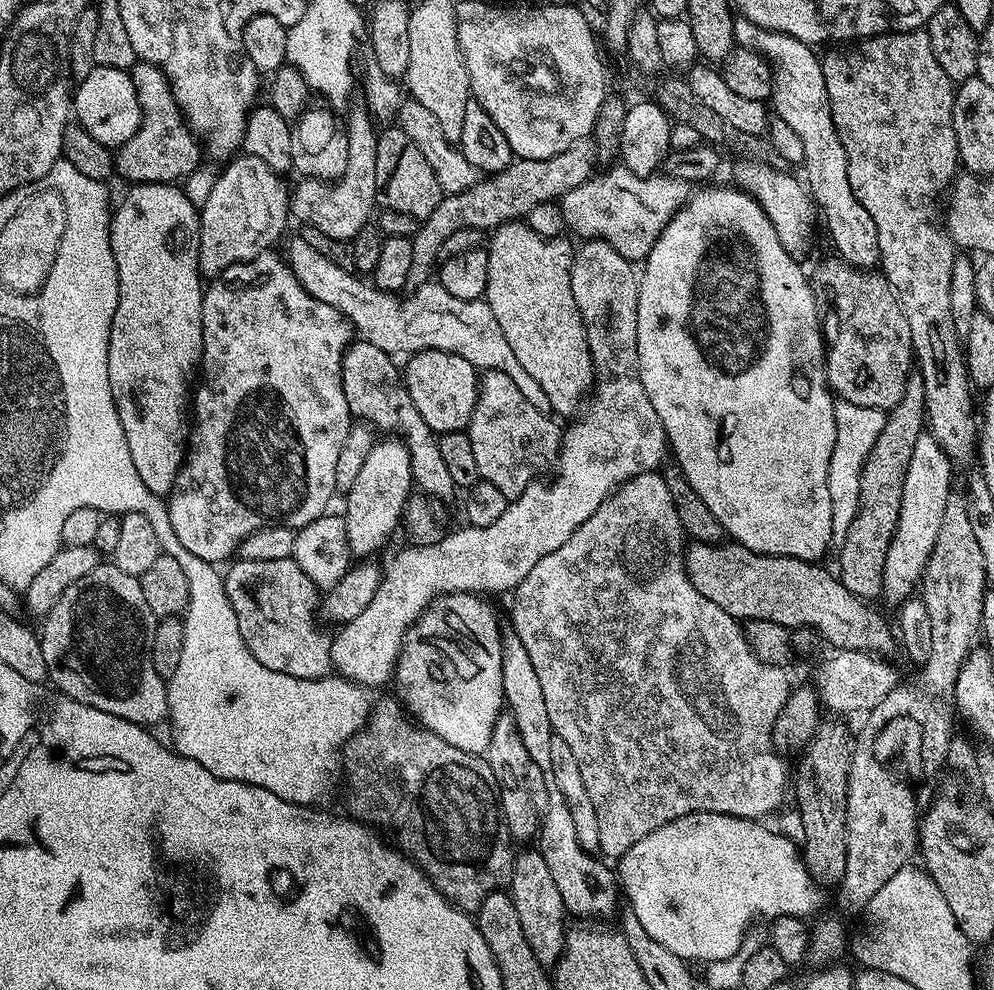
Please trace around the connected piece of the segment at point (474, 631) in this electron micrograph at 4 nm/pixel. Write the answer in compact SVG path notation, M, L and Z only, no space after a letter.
M449 592L437 596L409 626L396 659L394 673L395 695L415 723L438 734L438 738L450 742L450 746L477 754L487 753L490 730L494 730L494 722L505 707L500 641L502 624L496 621L495 610L484 600L487 599L470 592Z

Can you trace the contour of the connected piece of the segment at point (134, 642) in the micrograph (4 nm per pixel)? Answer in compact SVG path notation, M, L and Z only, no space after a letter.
M101 562L97 568L90 570L90 574L86 574L86 578L78 578L78 582L74 582L74 586L66 586L66 594L62 594L62 598L58 598L58 602L54 602L54 606L48 612L48 615L43 617L42 624L44 624L44 629L39 629L38 635L40 637L42 658L46 658L46 670L48 671L48 680L51 687L55 691L74 698L86 706L94 706L106 714L114 714L118 718L126 718L126 722L134 722L145 726L165 723L168 720L168 685L165 677L160 676L158 670L154 670L151 653L152 635L157 623L158 617L152 613L150 606L146 606L146 598L142 594L140 577L126 574L126 570L118 570L115 564L111 562Z

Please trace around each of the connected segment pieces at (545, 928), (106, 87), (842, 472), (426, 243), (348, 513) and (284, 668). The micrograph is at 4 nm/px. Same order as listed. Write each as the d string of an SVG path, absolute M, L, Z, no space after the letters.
M535 847L515 853L510 895L514 902L514 910L518 910L518 922L522 922L522 934L526 934L526 942L530 942L530 950L534 950L540 964L555 965L564 952L566 913L562 894L558 894L558 885L546 867L546 858L542 858L542 854Z
M92 68L90 74L86 74L86 78L75 85L72 110L75 123L83 126L86 134L113 150L130 142L140 125L138 90L134 90L131 75L122 68Z
M837 399L834 403L834 426L836 441L828 470L830 506L832 507L832 539L842 542L854 522L860 505L860 467L866 462L878 434L882 434L885 409L854 406L854 402Z
M585 138L566 146L566 150L562 150L562 154L557 156L541 160L513 159L512 164L506 166L506 170L485 175L477 180L474 186L458 194L444 195L442 202L434 206L434 214L419 221L416 231L410 237L412 241L410 275L406 277L404 288L415 290L433 279L434 269L440 260L442 242L446 242L450 234L455 234L463 228L494 230L500 224L508 224L511 220L527 217L528 213L539 204L559 201L567 192L592 179L596 167L595 143Z
M380 438L375 441L358 478L346 493L342 515L346 522L348 550L356 558L372 558L388 540L388 535L401 523L404 503L413 491L412 467L408 447L399 438Z
M291 558L278 562L237 559L235 563L227 565L224 585L250 654L254 654L266 670L278 670L278 674L307 680L329 675L333 671L332 636L316 628L322 596L314 582L302 574L302 568Z

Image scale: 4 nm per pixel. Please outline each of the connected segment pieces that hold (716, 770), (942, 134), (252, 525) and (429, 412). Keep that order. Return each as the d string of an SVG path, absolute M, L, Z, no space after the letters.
M659 471L640 474L620 485L590 518L586 518L586 522L582 522L582 526L578 526L578 530L574 530L574 534L570 534L570 538L566 538L566 542L562 542L562 546L558 546L558 550L546 554L546 558L522 578L511 597L510 626L518 638L522 638L522 646L526 646L526 654L530 654L530 663L538 673L554 736L570 746L578 762L586 793L594 804L594 814L598 814L598 842L605 857L624 856L626 850L630 850L638 838L646 838L650 830L658 830L658 826L666 826L666 822L691 812L721 812L747 820L768 818L764 816L770 815L783 802L784 791L790 788L790 764L788 768L787 762L772 749L776 720L790 693L785 669L779 664L763 664L744 637L741 621L694 590L684 569L685 547L682 522L678 522L678 510L674 510L674 498L670 498L663 475Z
M924 30L885 32L882 36L865 36L858 40L841 43L839 46L829 47L828 50L828 53L823 53L820 65L822 66L822 78L826 78L826 94L830 98L830 114L838 138L842 142L842 150L846 150L850 190L854 190L854 198L858 198L858 202L862 202L862 210L866 210L866 214L870 214L870 218L874 218L874 230L878 230L879 267L882 269L882 275L887 278L890 286L896 291L896 300L900 304L902 314L906 314L906 326L910 326L910 338L915 356L914 364L924 383L926 428L938 442L938 446L942 446L942 450L950 462L957 469L964 468L971 460L973 463L978 456L978 422L976 418L972 418L974 385L968 378L962 340L955 333L953 317L950 314L950 272L954 262L958 259L958 252L954 247L952 237L948 235L945 225L942 223L941 201L940 204L936 201L940 195L943 197L949 191L952 181L958 175L958 165L960 164L958 146L954 138L954 98L956 97L954 82L950 78L946 78L946 70L942 70L942 66L938 66L938 58L934 58L934 50L930 50L930 38L927 31Z
M276 250L263 252L234 266L226 266L226 270L222 270L205 287L202 302L204 381L194 388L194 423L190 428L190 443L184 465L178 470L172 491L166 497L174 534L178 534L178 542L182 542L186 550L198 554L198 558L206 558L206 562L219 565L220 560L227 561L227 556L231 552L233 555L241 542L254 530L265 528L267 524L284 524L287 528L299 530L329 511L328 503L332 500L332 494L337 491L334 482L335 463L350 427L348 403L342 390L342 358L353 340L352 323L341 312L334 310L334 306L326 306L326 302L318 302L313 298L292 273L291 264L281 253L279 256Z
M422 350L407 357L408 365L403 365L404 389L414 402L414 410L422 414L422 422L437 434L463 432L474 414L478 398L478 370L466 358L450 354L446 350Z

